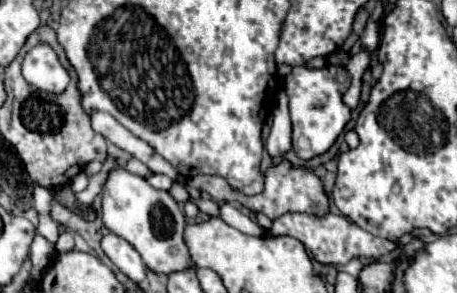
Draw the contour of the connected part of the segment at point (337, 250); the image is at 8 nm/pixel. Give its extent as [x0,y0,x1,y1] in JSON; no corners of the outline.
[266,213,396,265]

